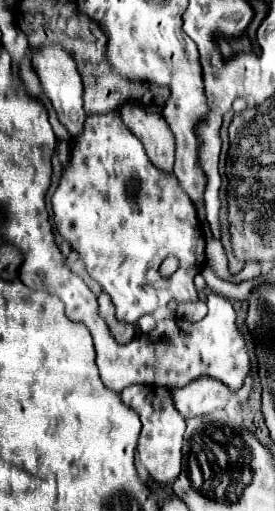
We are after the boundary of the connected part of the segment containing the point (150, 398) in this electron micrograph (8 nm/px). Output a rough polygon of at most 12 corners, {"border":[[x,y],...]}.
{"border":[[163,386],[121,398],[143,422],[137,460],[159,484],[181,470],[185,418]]}

